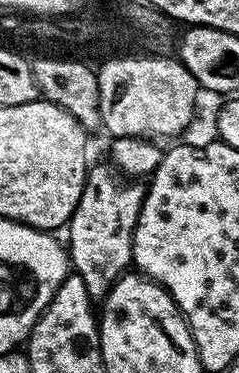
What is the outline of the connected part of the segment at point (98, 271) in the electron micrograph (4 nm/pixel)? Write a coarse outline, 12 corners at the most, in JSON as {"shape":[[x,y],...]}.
{"shape":[[89,166],[68,252],[101,303],[134,260],[144,189]]}

